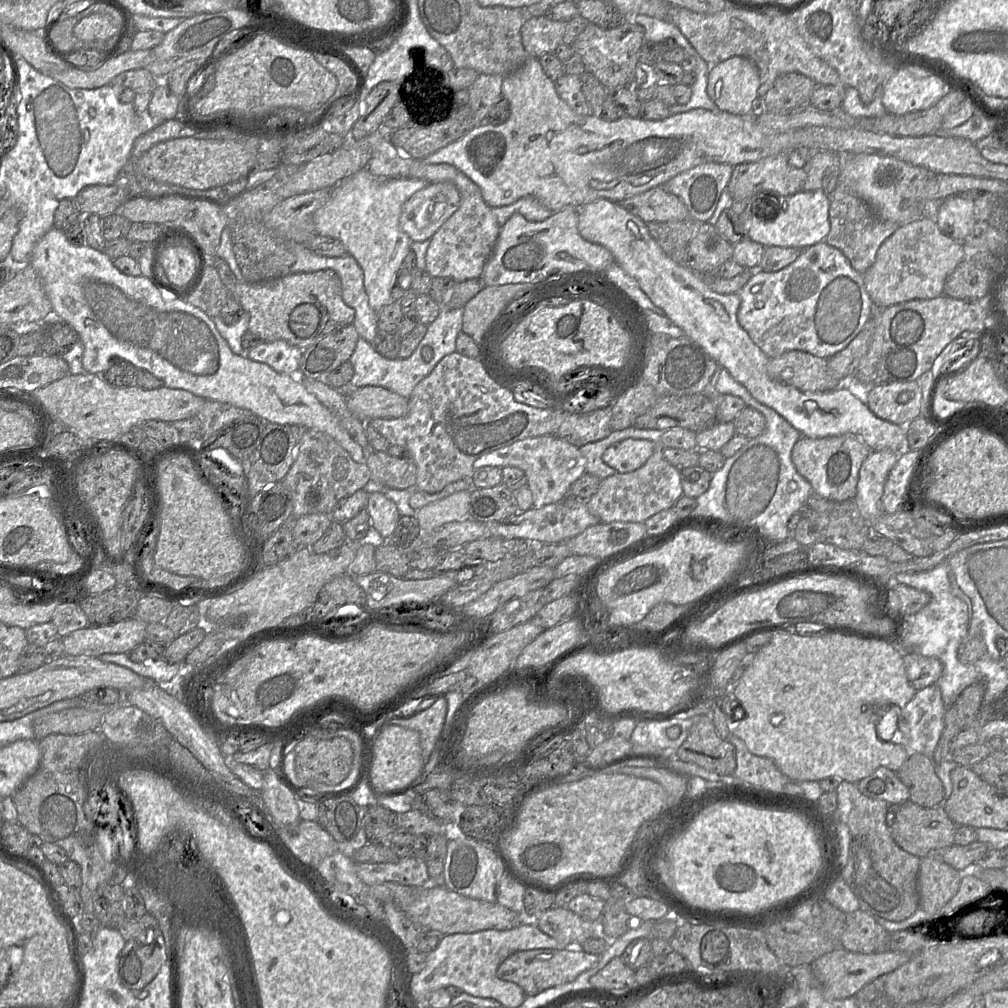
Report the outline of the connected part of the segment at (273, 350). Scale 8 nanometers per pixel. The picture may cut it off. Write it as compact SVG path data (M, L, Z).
M276 340L259 343L247 352L247 358L267 364L278 373L296 376L301 354L301 349L285 341Z

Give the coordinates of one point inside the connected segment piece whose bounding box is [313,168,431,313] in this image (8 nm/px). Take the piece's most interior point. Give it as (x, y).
(363, 212)

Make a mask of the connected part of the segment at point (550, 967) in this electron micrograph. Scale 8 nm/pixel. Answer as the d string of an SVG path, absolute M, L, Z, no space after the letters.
M541 948L516 951L499 965L497 976L517 984L526 995L535 995L547 988L573 981L579 974L597 965L599 958L599 955L582 950Z

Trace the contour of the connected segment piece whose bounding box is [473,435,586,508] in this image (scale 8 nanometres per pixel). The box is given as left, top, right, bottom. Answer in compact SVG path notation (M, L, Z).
M542 435L516 441L481 456L473 463L474 470L485 466L522 469L533 494L533 508L542 508L566 496L570 486L586 472L586 459L581 455L579 447L555 435Z

